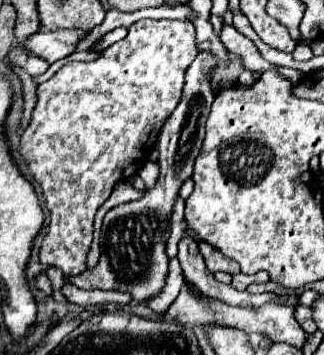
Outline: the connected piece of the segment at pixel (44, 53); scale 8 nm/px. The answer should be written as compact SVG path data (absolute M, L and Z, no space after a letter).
M39 30L23 42L23 50L53 64L55 60L69 56L75 50L77 40L83 36L85 30L57 30L57 32Z

